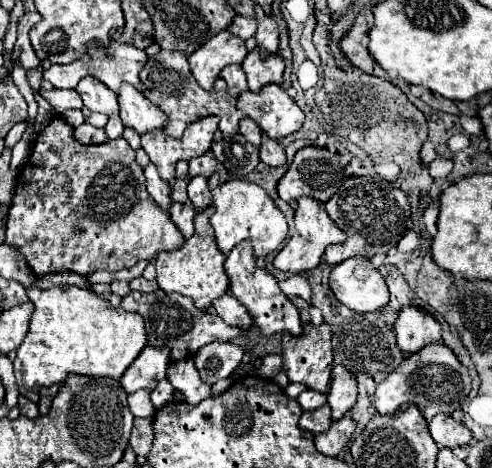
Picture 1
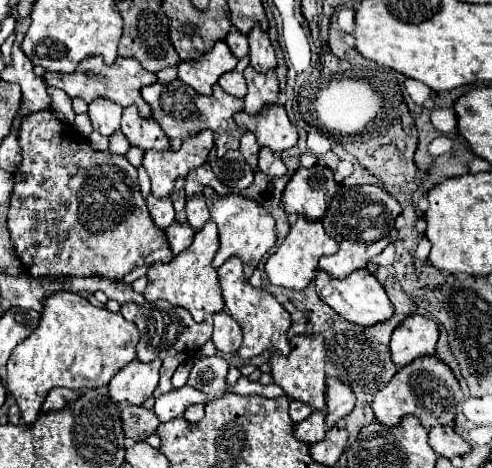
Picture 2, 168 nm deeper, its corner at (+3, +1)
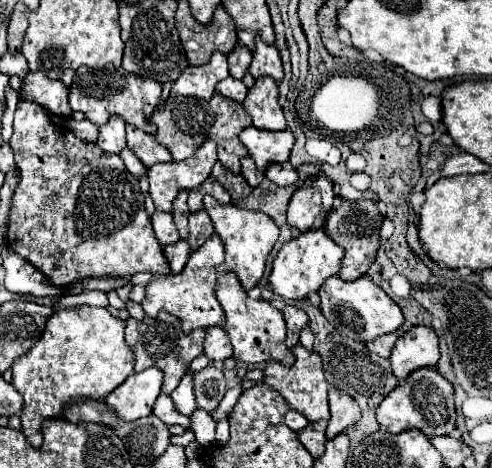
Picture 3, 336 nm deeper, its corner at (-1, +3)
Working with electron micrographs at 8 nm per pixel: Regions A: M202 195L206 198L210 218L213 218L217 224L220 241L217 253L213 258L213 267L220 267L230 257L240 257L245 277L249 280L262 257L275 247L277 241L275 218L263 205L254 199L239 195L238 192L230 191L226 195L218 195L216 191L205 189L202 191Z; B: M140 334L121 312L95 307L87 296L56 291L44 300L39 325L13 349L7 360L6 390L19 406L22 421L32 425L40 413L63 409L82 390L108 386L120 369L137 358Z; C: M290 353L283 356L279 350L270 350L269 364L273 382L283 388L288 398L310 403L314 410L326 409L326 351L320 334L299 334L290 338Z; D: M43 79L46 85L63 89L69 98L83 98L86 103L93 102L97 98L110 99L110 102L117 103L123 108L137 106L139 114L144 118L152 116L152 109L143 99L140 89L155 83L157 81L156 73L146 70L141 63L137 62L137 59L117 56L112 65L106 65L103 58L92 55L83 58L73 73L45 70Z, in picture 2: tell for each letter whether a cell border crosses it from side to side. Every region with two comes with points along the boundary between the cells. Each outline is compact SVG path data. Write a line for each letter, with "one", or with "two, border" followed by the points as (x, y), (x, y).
A: one
B: two, border (79, 392), (71, 388), (53, 386), (40, 406), (41, 412)
C: one
D: one

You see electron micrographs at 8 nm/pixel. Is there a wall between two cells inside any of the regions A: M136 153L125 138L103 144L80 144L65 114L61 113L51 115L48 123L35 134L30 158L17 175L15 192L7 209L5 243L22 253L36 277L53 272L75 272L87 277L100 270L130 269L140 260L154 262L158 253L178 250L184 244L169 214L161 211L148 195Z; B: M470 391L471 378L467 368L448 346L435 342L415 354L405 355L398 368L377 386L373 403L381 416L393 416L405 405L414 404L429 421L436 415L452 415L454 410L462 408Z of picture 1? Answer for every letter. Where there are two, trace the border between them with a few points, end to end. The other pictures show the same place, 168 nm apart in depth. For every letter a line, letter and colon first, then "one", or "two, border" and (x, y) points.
A: one
B: one

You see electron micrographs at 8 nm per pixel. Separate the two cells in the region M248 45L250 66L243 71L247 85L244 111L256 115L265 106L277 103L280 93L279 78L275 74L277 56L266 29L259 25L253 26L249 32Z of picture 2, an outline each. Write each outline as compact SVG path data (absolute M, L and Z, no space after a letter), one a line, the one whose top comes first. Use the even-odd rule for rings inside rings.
M259 25L253 26L248 34L248 45L250 66L254 71L265 74L269 70L276 69L277 56L266 29L262 29Z
M247 66L243 75L247 85L243 99L246 114L260 114L265 106L272 106L272 104L277 103L280 85L275 70L261 74L261 72L254 71L252 66Z

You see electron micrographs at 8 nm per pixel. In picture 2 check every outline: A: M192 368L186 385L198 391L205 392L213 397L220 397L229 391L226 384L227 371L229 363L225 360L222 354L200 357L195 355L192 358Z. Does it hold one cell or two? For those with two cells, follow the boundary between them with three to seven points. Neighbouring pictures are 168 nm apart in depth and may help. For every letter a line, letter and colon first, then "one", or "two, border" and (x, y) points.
A: one

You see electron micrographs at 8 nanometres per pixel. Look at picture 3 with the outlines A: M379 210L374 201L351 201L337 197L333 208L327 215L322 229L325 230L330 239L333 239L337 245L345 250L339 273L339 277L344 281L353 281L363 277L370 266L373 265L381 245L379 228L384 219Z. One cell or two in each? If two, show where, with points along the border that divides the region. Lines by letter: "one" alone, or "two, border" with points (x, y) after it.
A: one

